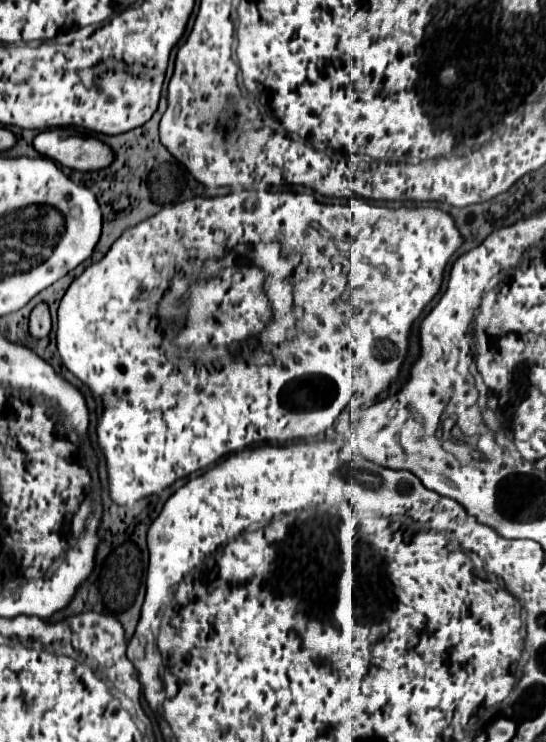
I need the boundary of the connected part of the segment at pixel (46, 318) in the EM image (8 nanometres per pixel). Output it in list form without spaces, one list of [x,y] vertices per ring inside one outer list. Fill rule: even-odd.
[[[39,303],[33,311],[31,311],[31,321],[29,321],[29,331],[35,339],[47,337],[51,331],[51,315],[49,315],[49,305],[47,303]]]

